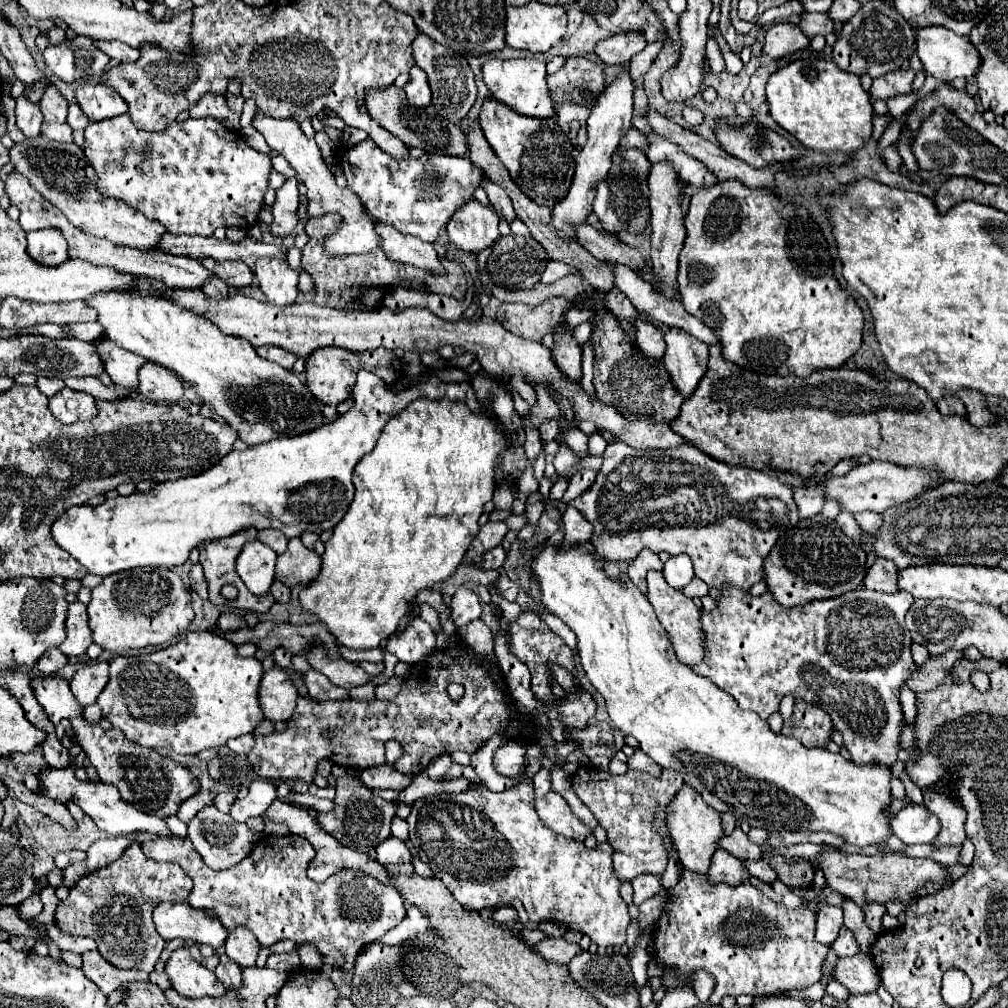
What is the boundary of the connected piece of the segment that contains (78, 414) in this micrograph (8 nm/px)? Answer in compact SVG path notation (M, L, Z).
M63 388L49 398L49 410L63 424L73 424L77 420L89 420L97 414L95 398L85 392Z

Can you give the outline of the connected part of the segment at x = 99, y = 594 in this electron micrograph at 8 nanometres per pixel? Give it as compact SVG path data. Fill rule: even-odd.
M133 568L109 574L93 588L87 616L93 642L107 652L125 654L135 648L173 642L193 620L193 608L183 580L169 568Z

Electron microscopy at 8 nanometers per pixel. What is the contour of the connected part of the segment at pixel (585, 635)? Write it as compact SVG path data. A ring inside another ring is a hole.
M547 546L537 558L531 560L531 570L537 574L539 582L541 582L541 594L543 594L543 604L557 616L561 618L575 634L577 634L577 650L579 650L579 658L583 664L583 670L587 674L587 678L591 680L591 684L597 688L597 692L603 694L605 702L607 702L607 712L611 722L615 724L615 728L623 734L623 736L633 736L641 750L651 756L661 768L675 768L677 772L681 772L683 782L687 786L693 786L703 800L713 806L717 812L731 812L739 822L747 822L749 826L757 826L763 830L823 830L823 832L831 832L835 836L845 838L847 844L857 844L857 846L879 846L885 844L891 836L891 818L893 814L889 814L889 806L893 802L893 794L889 790L891 786L891 770L889 766L883 764L855 764L851 760L847 760L845 756L841 756L839 752L831 752L827 748L815 746L815 748L807 748L801 742L797 742L795 738L787 738L783 734L775 734L767 722L763 722L757 714L753 712L745 712L737 706L737 702L731 698L731 694L723 692L719 686L715 686L713 682L709 682L707 678L695 674L689 666L681 664L675 656L675 650L671 646L671 642L667 640L667 632L663 630L661 622L655 616L653 606L647 602L647 598L629 582L629 578L625 576L623 580L615 582L611 580L603 570L601 570L601 562L597 562L587 550L583 548L575 548L571 546L567 552L559 552L555 550L555 546Z

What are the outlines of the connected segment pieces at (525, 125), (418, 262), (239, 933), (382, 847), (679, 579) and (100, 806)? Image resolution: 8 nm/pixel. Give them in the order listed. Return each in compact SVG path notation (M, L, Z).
M485 98L479 114L479 126L497 158L507 166L513 182L521 188L523 194L527 194L533 202L549 208L565 198L575 172L573 144L567 132L563 132L555 120L517 114L503 102Z
M377 222L377 232L381 236L381 248L389 258L423 268L433 276L445 276L445 268L433 244L425 244L419 238L397 234L393 226L381 226L381 222Z
M245 928L233 930L233 934L229 934L225 942L225 954L243 968L255 966L259 948L261 944L257 942L257 938L253 938L253 934L249 934L249 930Z
M389 836L385 842L381 842L377 848L377 860L387 866L387 864L409 864L411 862L411 852L407 850L405 842Z
M671 556L663 566L663 576L669 586L673 588L685 588L693 580L693 564L689 556Z
M67 766L67 768L43 768L39 770L39 786L43 790L45 796L61 802L61 804L77 804L87 816L93 818L93 822L107 834L113 836L127 836L127 834L139 834L139 832L147 832L147 834L169 834L165 822L157 816L139 812L137 808L133 808L131 804L123 802L119 792L109 786L109 784L91 784L91 782L83 782L79 778L75 778L75 768Z

